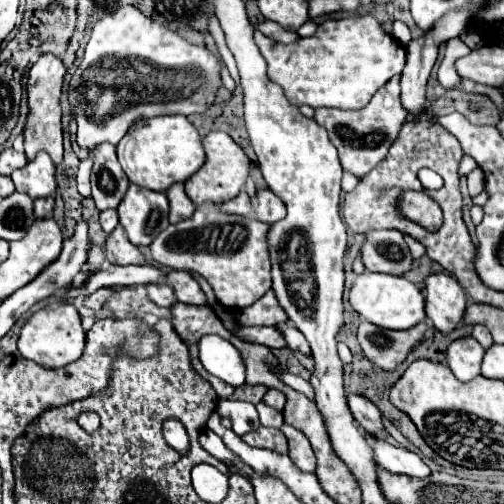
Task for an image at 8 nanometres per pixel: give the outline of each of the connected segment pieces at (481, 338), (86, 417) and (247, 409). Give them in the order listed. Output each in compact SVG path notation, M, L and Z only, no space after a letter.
M475 325L473 327L473 333L471 333L471 337L475 337L485 349L489 349L491 345L493 345L493 339L491 339L491 333L487 333L487 327L483 327L483 325Z
M85 411L77 417L77 423L87 431L87 433L93 433L99 429L99 415L95 411Z
M225 399L225 401L219 401L219 413L233 421L233 431L239 436L243 436L253 429L259 429L259 425L261 425L257 409L251 403Z

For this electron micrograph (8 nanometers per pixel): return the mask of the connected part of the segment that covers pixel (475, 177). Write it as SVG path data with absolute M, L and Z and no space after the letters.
M474 169L467 175L467 187L469 195L473 198L483 191L484 177L483 172Z

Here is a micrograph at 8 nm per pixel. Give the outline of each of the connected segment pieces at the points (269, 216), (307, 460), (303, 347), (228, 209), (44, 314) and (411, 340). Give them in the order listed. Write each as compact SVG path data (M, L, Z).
M259 189L257 191L257 207L255 207L255 217L263 223L275 223L285 217L285 205L283 201L269 189Z
M287 423L281 427L281 431L283 431L283 435L287 437L291 461L293 461L299 469L313 473L313 471L315 471L315 455L313 455L313 449L311 449L307 437L305 437L299 429L295 429L295 427L287 425Z
M283 323L283 325L279 325L279 331L285 335L289 349L293 349L293 351L301 351L303 355L311 355L311 347L309 347L307 339L303 337L303 333L299 333L295 327L291 327L291 323Z
M241 191L235 199L223 203L221 209L223 209L225 213L235 213L235 215L245 215L245 217L251 215L251 201L249 201L247 191Z
M61 303L55 309L41 309L23 325L19 337L19 351L25 359L39 363L45 369L59 369L81 357L85 349L85 329L81 317L71 303Z
M361 321L357 329L357 339L365 357L371 363L381 369L395 369L407 357L407 353L425 337L425 333L425 323L417 323L415 327L405 331L389 331L375 327L373 323Z

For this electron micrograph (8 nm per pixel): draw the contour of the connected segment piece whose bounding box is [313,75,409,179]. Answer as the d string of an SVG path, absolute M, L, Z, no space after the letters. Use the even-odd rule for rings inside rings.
M399 75L391 77L369 101L367 107L359 111L343 111L343 109L315 109L313 119L323 125L329 133L331 143L339 151L339 161L343 165L343 171L353 173L357 179L365 177L383 157L387 155L387 149L391 147L391 141L395 141L395 133L399 133L399 125L407 119L407 111L401 105L401 87L399 87Z

